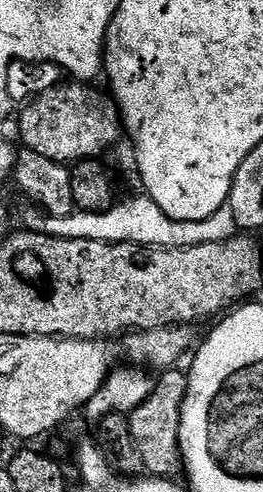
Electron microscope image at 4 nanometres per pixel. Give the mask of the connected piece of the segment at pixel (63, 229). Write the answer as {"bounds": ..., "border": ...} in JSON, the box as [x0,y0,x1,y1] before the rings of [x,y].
{"bounds":[22,196,237,246],"border":[[[146,196],[131,198],[128,202],[122,202],[123,201],[120,201],[118,204],[114,205],[111,210],[107,211],[83,211],[76,209],[74,213],[67,216],[53,216],[43,212],[27,214],[23,218],[22,225],[28,230],[36,230],[38,234],[48,234],[54,238],[101,240],[102,242],[139,242],[143,246],[196,246],[197,244],[209,244],[210,242],[229,240],[230,238],[236,237],[237,234],[235,218],[226,209],[213,212],[213,216],[209,216],[205,220],[178,222],[169,216],[165,216],[165,212],[161,212],[161,208],[157,208],[157,204],[154,200]]]}

